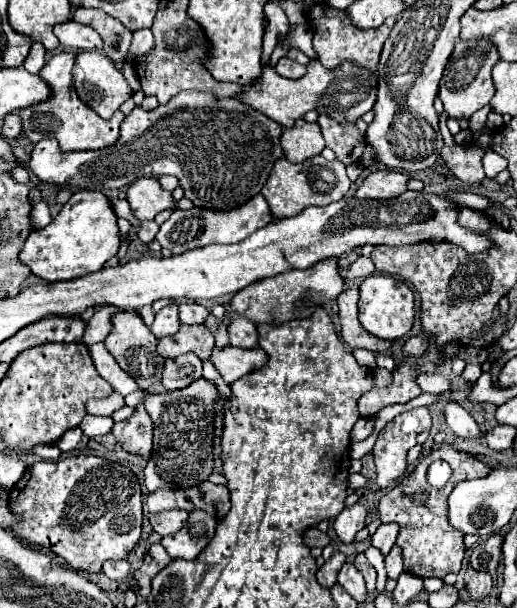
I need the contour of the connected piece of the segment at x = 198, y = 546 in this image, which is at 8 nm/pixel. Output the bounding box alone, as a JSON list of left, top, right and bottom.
[162,511,216,561]

